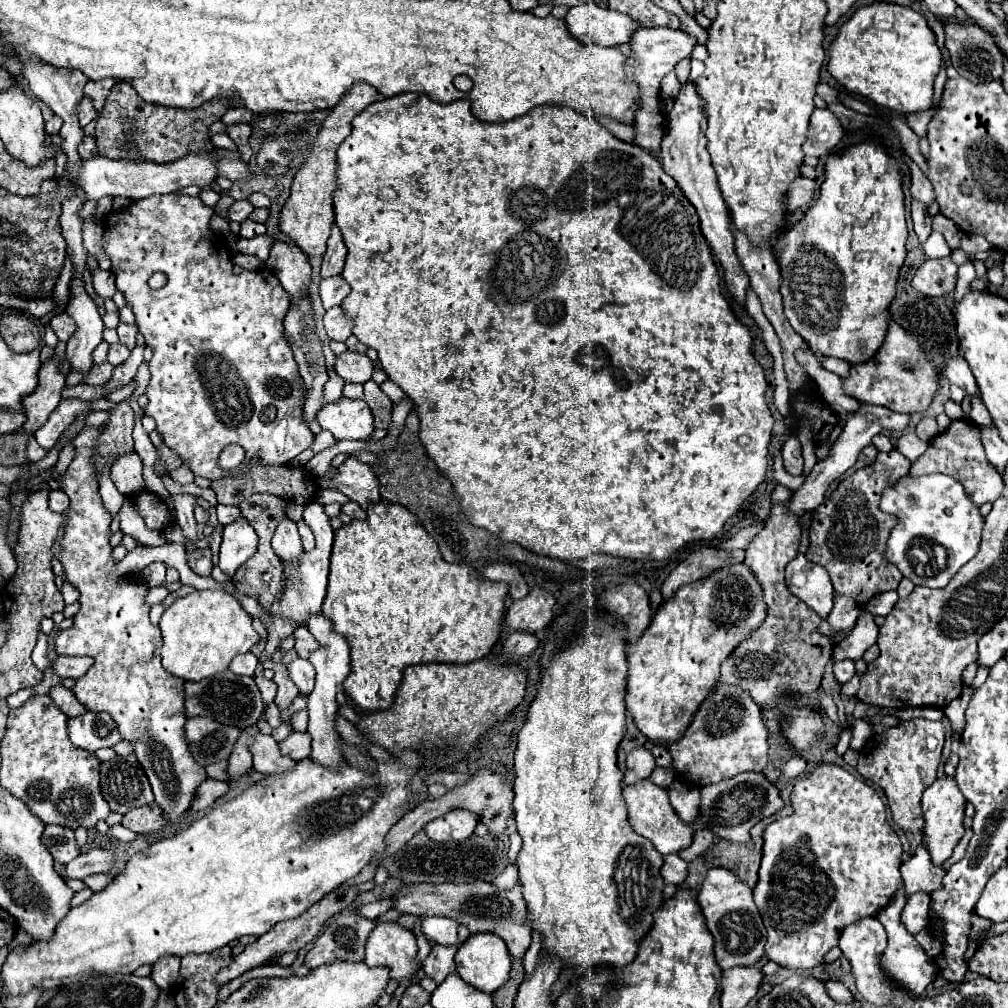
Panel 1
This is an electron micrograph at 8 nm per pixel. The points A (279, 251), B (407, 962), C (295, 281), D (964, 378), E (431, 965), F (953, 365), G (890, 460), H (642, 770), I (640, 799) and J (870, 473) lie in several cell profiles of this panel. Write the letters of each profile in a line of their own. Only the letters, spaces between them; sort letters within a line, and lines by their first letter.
A C
B
D F
E
G J
H
I

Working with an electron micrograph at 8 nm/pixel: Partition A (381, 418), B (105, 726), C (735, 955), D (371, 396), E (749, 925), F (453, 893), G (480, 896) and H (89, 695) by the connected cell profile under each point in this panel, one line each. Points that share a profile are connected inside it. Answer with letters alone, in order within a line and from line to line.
A D
B
C E
F G
H

